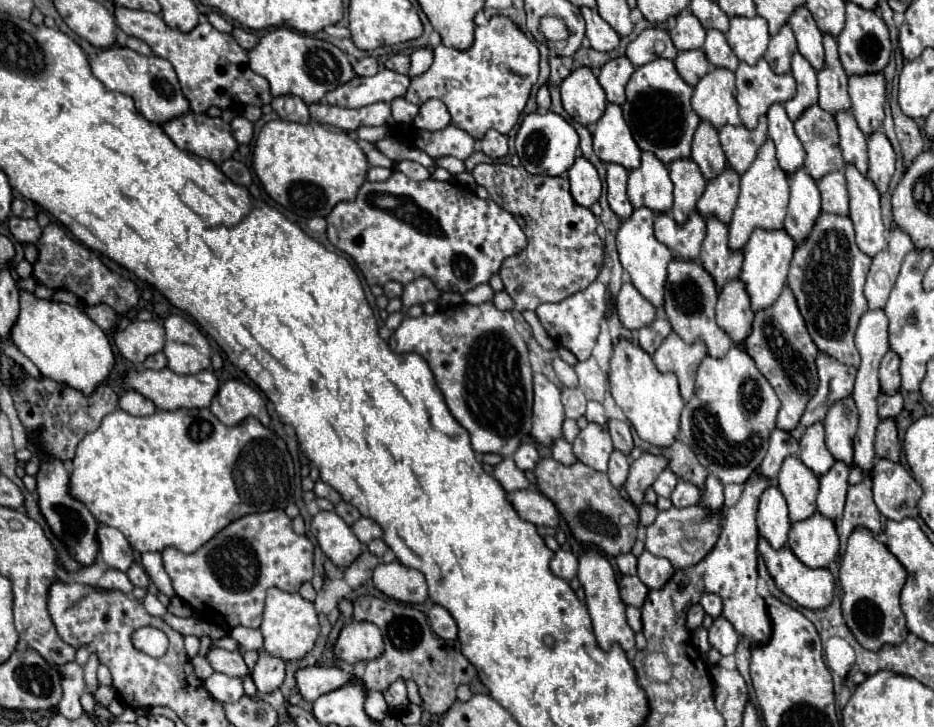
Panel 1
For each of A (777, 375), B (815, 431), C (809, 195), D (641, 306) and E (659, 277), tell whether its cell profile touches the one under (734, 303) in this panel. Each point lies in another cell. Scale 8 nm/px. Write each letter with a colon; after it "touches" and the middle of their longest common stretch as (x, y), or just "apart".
A: touches (749, 330)
B: apart
C: apart
D: apart
E: apart

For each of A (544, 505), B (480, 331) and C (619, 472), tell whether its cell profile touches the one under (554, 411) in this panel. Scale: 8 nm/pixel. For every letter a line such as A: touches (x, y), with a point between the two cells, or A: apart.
A: apart
B: touches (531, 427)
C: apart

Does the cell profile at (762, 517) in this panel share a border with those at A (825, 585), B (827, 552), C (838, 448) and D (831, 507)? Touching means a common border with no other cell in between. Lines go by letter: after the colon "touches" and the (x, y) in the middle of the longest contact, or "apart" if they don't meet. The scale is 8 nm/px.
A: touches (771, 544)
B: touches (788, 533)
C: apart
D: apart

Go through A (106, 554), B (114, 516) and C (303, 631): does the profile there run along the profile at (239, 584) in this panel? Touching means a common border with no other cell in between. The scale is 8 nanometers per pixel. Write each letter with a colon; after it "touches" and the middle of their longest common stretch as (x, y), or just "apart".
A: apart
B: touches (220, 531)
C: touches (281, 589)

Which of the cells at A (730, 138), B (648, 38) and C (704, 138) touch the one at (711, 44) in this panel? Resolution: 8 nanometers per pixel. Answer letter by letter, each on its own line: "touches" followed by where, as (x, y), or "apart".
A: apart
B: apart
C: apart

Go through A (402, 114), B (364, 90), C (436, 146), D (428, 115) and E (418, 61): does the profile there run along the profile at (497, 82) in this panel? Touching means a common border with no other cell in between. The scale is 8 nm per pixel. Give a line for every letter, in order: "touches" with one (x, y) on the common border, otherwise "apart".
A: touches (410, 101)
B: touches (407, 88)
C: touches (463, 130)
D: touches (442, 102)
E: touches (427, 68)

